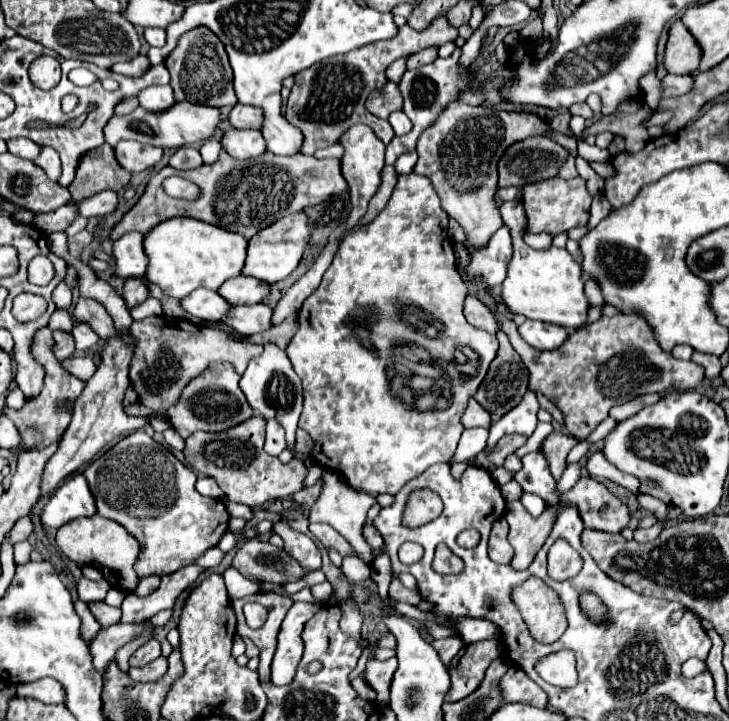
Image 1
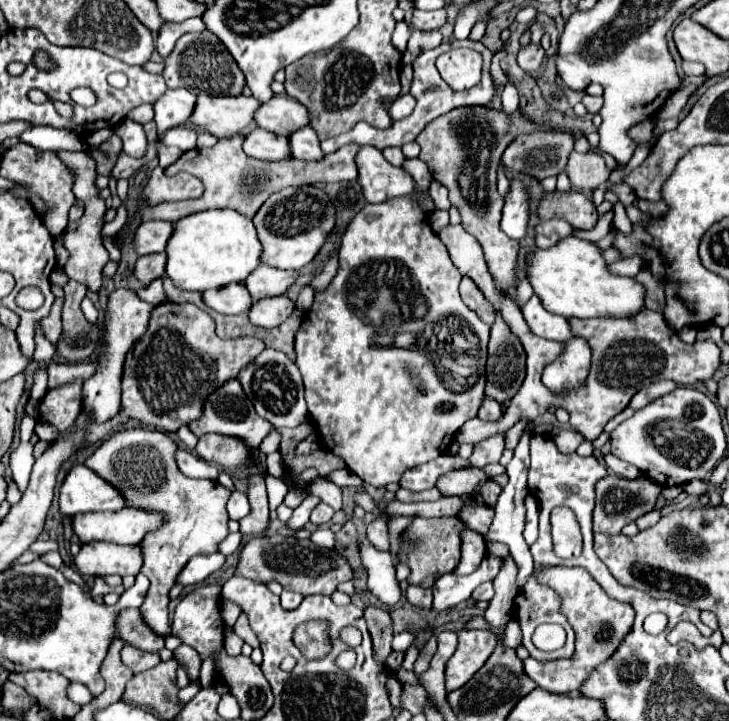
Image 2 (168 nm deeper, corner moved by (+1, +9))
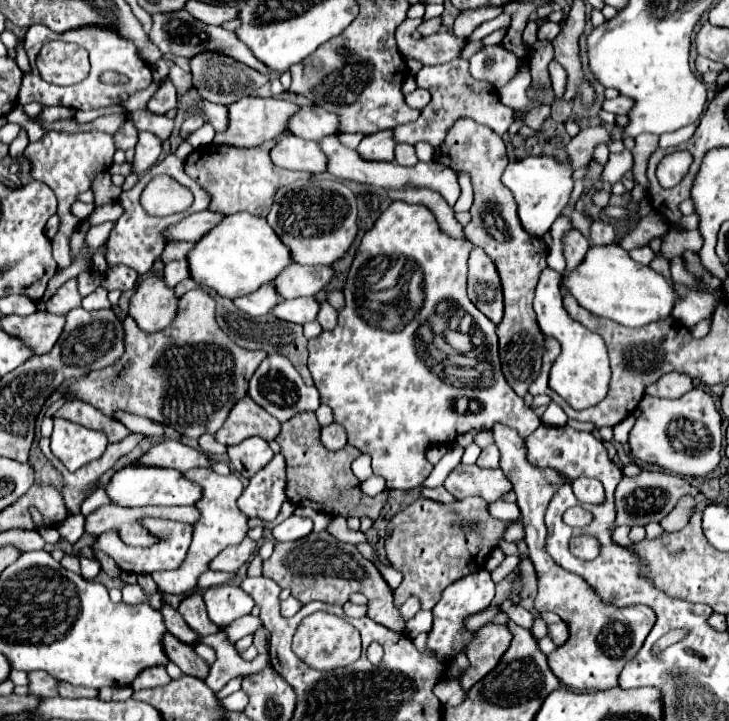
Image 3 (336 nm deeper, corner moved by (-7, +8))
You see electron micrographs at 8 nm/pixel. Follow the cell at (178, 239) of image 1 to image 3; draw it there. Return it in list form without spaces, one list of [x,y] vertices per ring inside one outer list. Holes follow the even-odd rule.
[[[249,213],[227,215],[221,225],[209,231],[189,253],[191,277],[201,285],[217,291],[221,297],[243,297],[261,285],[273,283],[275,277],[291,263],[289,247],[277,237],[263,217]]]

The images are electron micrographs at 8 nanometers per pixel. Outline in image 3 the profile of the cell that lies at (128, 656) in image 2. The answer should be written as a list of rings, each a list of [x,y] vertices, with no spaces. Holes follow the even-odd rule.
[[[153,667],[153,669],[145,669],[145,673],[141,673],[137,677],[137,681],[133,681],[133,691],[141,691],[141,689],[149,689],[149,687],[161,687],[167,685],[171,681],[171,677],[167,675],[165,667]]]

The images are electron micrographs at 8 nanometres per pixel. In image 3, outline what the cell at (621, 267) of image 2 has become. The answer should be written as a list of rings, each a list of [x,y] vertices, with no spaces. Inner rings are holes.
[[[649,247],[633,249],[633,251],[629,251],[629,255],[631,255],[631,259],[635,259],[637,263],[643,263],[643,265],[649,265],[649,263],[651,263],[651,259],[655,257],[655,253],[653,253]]]

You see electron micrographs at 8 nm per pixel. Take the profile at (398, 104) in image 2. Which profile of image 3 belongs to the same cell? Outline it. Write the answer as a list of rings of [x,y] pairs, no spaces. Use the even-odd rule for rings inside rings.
[[[417,87],[413,93],[409,93],[409,95],[405,97],[407,105],[413,107],[413,109],[423,109],[423,107],[429,103],[429,99],[431,99],[429,91],[427,91],[427,89],[419,89],[419,87]]]

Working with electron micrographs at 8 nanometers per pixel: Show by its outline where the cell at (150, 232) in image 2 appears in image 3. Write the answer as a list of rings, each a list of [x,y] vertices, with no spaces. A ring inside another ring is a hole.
[[[201,211],[201,213],[193,213],[189,217],[185,217],[181,223],[173,225],[173,229],[169,229],[167,237],[169,241],[199,241],[203,235],[207,235],[215,225],[221,223],[225,215],[223,213],[213,213],[213,211]]]

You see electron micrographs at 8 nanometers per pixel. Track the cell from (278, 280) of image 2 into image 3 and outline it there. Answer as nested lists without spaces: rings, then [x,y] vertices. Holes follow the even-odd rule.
[[[293,263],[281,273],[281,277],[277,277],[275,287],[283,299],[315,297],[331,283],[333,275],[335,275],[333,267],[323,267],[323,265],[303,267]]]

